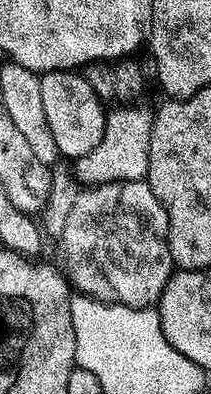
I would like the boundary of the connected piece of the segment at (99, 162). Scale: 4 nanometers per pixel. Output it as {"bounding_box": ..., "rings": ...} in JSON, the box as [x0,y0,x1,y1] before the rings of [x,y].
{"bounding_box":[73,104,153,187],"rings":[[[119,104],[116,110],[106,111],[105,132],[101,144],[93,148],[85,158],[74,159],[73,174],[86,187],[103,185],[106,182],[133,182],[147,177],[149,168],[149,136],[153,128],[153,114],[140,104]]]}

